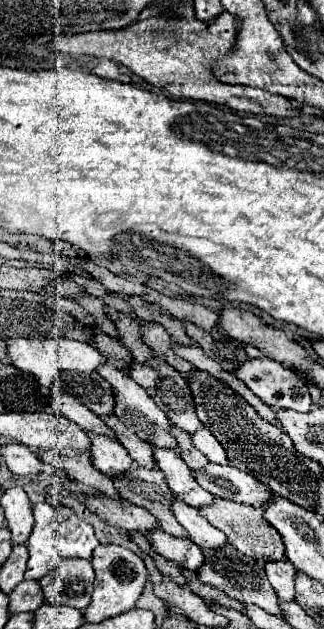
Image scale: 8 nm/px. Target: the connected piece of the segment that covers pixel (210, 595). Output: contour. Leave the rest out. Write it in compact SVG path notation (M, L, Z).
M182 568L182 574L184 574L190 590L192 590L194 594L198 594L204 602L208 602L208 604L220 604L220 606L226 606L226 608L234 608L234 610L238 610L238 612L244 612L244 610L246 610L242 602L226 596L222 590L218 590L218 588L214 588L214 586L210 586L210 584L202 584L202 582L198 580L198 574L196 574L196 572L190 572L190 570L184 570L184 568Z

